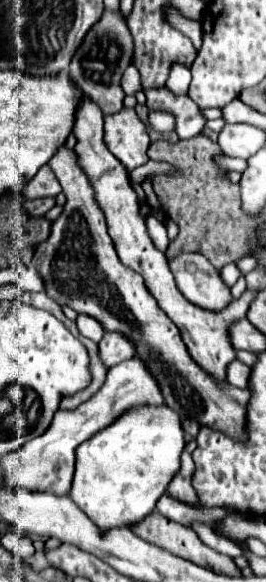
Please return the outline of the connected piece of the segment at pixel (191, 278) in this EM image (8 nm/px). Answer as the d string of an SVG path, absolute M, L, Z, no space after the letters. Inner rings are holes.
M178 254L168 260L168 266L174 274L176 286L192 304L206 310L220 310L232 300L230 288L220 282L218 270L214 270L204 254Z

